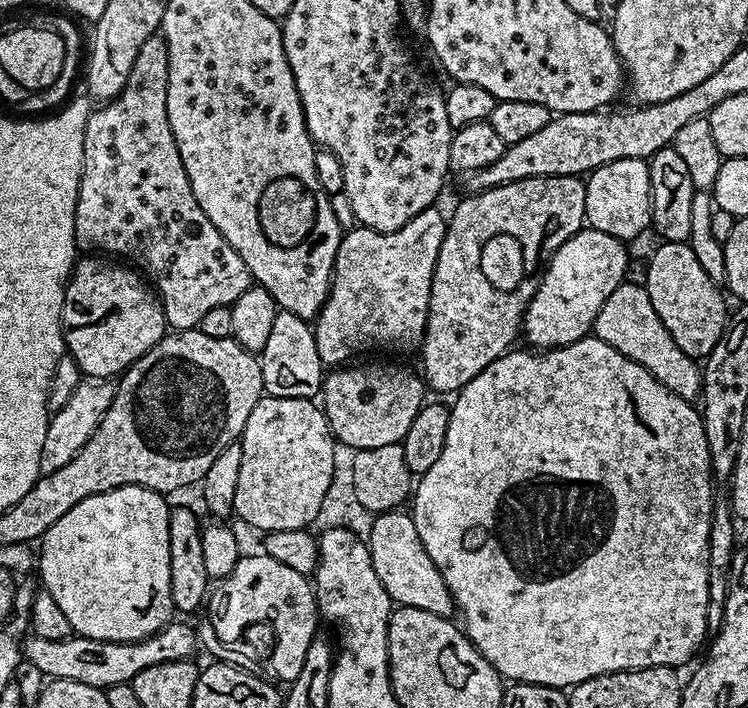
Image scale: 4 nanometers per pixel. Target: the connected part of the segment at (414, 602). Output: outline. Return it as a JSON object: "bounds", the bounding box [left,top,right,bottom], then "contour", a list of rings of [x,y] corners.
{"bounds":[366,510,454,617],"contour":[[[393,510],[379,513],[373,522],[373,530],[366,540],[374,574],[378,574],[378,582],[386,586],[386,594],[390,594],[393,605],[402,608],[430,610],[430,614],[451,617],[454,612],[454,601],[438,566],[426,554],[426,546],[422,546],[422,538],[418,538],[418,530],[414,526],[411,515],[404,510]]]}

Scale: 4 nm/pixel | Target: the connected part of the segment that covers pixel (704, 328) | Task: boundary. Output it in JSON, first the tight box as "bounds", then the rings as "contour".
{"bounds":[646,242,730,358],"contour":[[[664,242],[659,246],[661,248],[648,260],[648,280],[646,280],[654,310],[657,311],[663,326],[666,326],[666,330],[674,338],[674,342],[688,356],[706,358],[710,350],[714,350],[718,338],[722,338],[724,326],[728,323],[730,308],[724,305],[725,293],[721,285],[713,282],[710,274],[702,270],[698,258],[694,258],[691,244]]]}

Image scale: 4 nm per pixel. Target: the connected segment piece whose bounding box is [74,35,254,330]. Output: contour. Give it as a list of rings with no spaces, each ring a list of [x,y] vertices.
[[[155,35],[146,42],[142,42],[142,50],[138,50],[138,58],[134,58],[134,70],[130,70],[130,78],[126,78],[126,86],[114,97],[113,100],[101,103],[97,110],[89,111],[86,130],[84,131],[84,165],[80,175],[78,186],[78,198],[76,199],[76,213],[74,214],[74,234],[76,246],[84,254],[107,254],[112,258],[119,258],[129,265],[135,266],[150,281],[151,287],[164,305],[164,318],[167,327],[172,330],[192,330],[202,322],[202,317],[214,306],[229,307],[246,290],[253,287],[254,281],[246,262],[222,238],[222,234],[206,218],[202,206],[198,206],[198,198],[194,198],[194,190],[190,190],[190,178],[186,178],[186,166],[182,166],[182,158],[178,154],[178,146],[174,142],[174,134],[170,130],[170,118],[166,118],[166,86],[168,85],[168,47],[166,42]]]

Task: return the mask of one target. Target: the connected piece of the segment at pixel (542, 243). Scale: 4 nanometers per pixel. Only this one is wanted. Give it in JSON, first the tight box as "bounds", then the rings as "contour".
{"bounds":[422,176,586,394],"contour":[[[531,176],[530,178],[522,178],[518,182],[510,182],[497,188],[491,188],[485,192],[465,195],[465,200],[453,210],[452,216],[450,212],[442,238],[442,250],[438,250],[438,258],[432,275],[428,325],[424,331],[424,343],[422,345],[422,353],[424,352],[422,379],[431,391],[433,388],[436,392],[449,392],[449,394],[459,392],[466,382],[470,382],[475,376],[482,374],[482,370],[486,370],[486,366],[490,366],[490,362],[497,360],[498,357],[504,355],[515,345],[512,343],[515,342],[516,336],[518,340],[521,335],[524,312],[534,298],[540,280],[544,276],[544,270],[551,262],[552,256],[558,250],[558,246],[562,246],[562,242],[566,242],[575,232],[585,227],[586,190],[584,185],[585,181],[579,176]]]}

